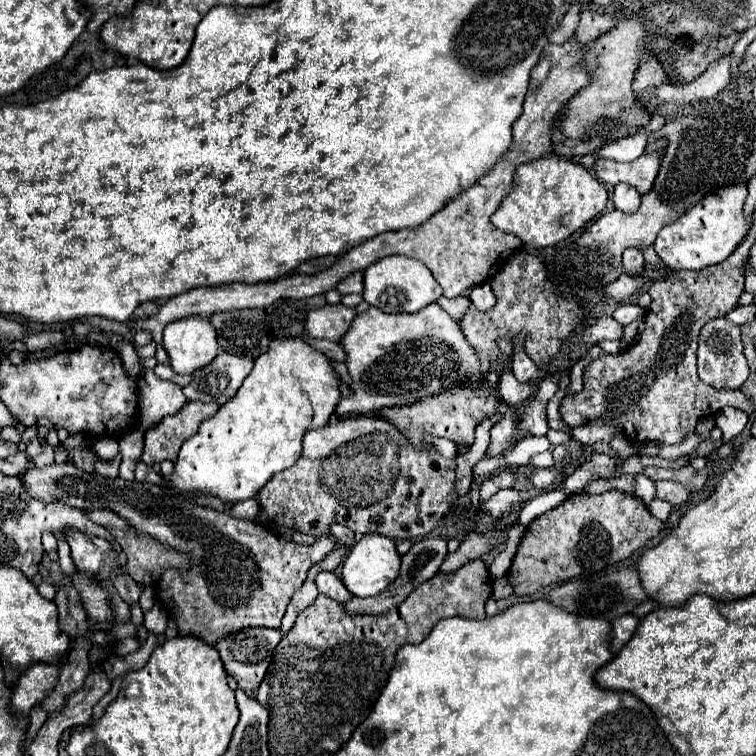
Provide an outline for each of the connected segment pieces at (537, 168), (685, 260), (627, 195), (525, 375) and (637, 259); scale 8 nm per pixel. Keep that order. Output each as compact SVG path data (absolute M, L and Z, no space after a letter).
M552 155L518 167L514 191L492 215L492 225L504 233L516 235L528 249L544 249L568 239L572 233L596 219L604 211L606 201L606 187L582 165Z
M732 183L726 187L716 189L714 193L708 193L702 197L694 207L686 209L682 217L678 217L674 223L662 227L662 231L656 237L654 249L658 257L664 261L668 269L692 269L700 271L704 267L722 263L746 237L750 223L744 217L744 201L748 195L746 183Z
M620 183L614 187L614 207L618 211L624 211L624 213L634 213L638 211L640 207L640 193L626 185L626 183Z
M519 335L515 338L515 345L514 345L514 355L513 355L513 362L512 362L512 370L514 373L514 376L518 381L524 383L531 379L535 379L537 377L546 377L548 373L552 373L554 369L550 369L550 371L543 371L540 372L536 364L525 354L524 348L523 348L523 341L524 338Z
M626 249L626 251L624 251L622 267L624 267L626 273L634 273L634 271L638 271L642 265L644 265L642 251L638 251L638 249Z

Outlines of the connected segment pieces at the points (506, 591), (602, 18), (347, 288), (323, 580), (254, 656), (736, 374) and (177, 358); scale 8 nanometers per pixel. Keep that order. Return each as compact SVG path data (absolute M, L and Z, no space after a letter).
M502 577L502 579L494 581L494 591L492 591L492 597L498 601L498 599L504 599L504 597L508 597L508 595L512 595L512 587L508 585L506 577Z
M582 11L580 13L580 25L574 33L574 37L588 45L592 41L596 41L598 37L602 37L606 31L610 31L612 27L618 25L618 17L616 15L610 15L610 13L598 13L598 11Z
M362 271L352 273L350 277L342 279L342 281L336 285L336 289L338 289L340 295L348 295L348 293L362 293L362 291L364 291L364 273L362 273Z
M322 571L316 575L316 587L320 593L324 593L326 597L342 603L346 599L350 599L352 595L346 591L346 587L342 587L342 581L338 579L338 575L334 573L328 573L328 571Z
M252 627L246 631L236 631L234 635L228 635L226 639L220 639L216 643L216 649L220 653L226 673L230 673L238 681L238 687L246 693L254 693L260 687L260 683L272 663L272 653L274 653L276 645L280 643L280 639L282 639L282 635L278 629Z
M718 317L708 321L698 339L698 375L704 383L712 385L714 389L740 389L742 383L748 379L748 365L742 353L744 343L740 337L740 327L730 323L726 317Z
M186 317L164 329L164 349L178 375L192 375L218 355L216 331L204 317Z

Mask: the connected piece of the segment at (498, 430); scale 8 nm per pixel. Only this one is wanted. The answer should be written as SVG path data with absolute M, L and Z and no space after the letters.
M510 407L508 413L502 417L502 421L498 421L498 423L492 427L492 437L490 437L490 447L488 447L488 453L490 453L490 455L500 455L500 453L502 453L502 447L506 447L506 443L510 443L512 435L516 433L514 411L519 410L521 409Z

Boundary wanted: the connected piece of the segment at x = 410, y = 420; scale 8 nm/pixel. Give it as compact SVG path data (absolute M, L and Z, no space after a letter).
M482 383L482 391L450 391L450 395L438 395L438 399L428 399L426 403L414 403L414 407L382 409L380 415L384 419L388 419L390 423L394 423L402 433L406 433L408 439L412 443L416 443L416 447L424 445L424 441L422 441L424 433L446 437L446 439L454 441L456 445L460 445L460 443L470 445L474 441L474 429L476 429L478 421L482 421L484 417L488 417L496 411L496 405L498 405L496 401L498 401L498 391L494 391L494 395L490 395L486 383Z

